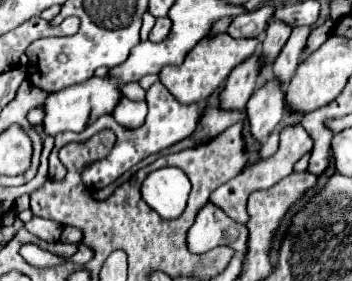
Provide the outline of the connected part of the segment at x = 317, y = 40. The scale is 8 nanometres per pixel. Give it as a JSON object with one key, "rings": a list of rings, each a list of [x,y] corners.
{"rings":[[[329,18],[324,22],[324,24],[322,24],[322,26],[314,28],[314,30],[312,30],[312,34],[308,36],[308,44],[306,44],[306,52],[304,52],[304,54],[310,54],[312,50],[320,48],[320,46],[326,42],[326,38],[330,36],[330,32],[332,32],[332,26],[335,25],[336,22]]]}

